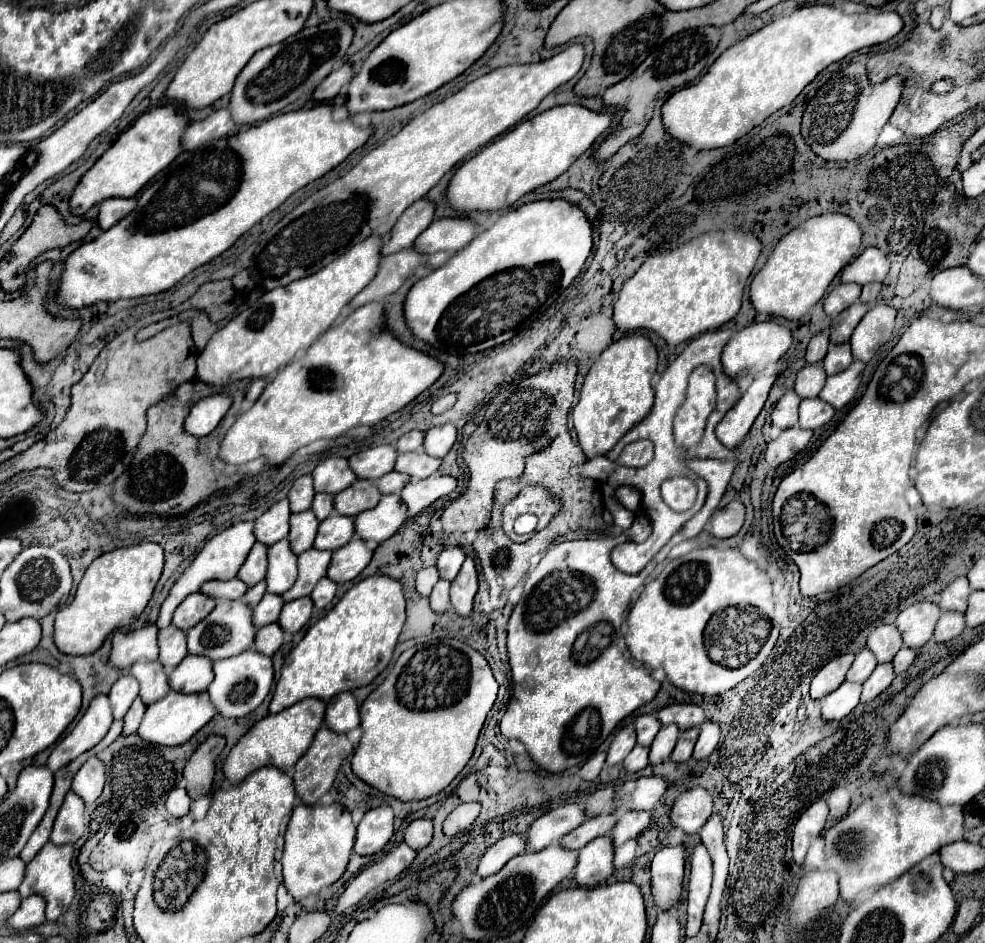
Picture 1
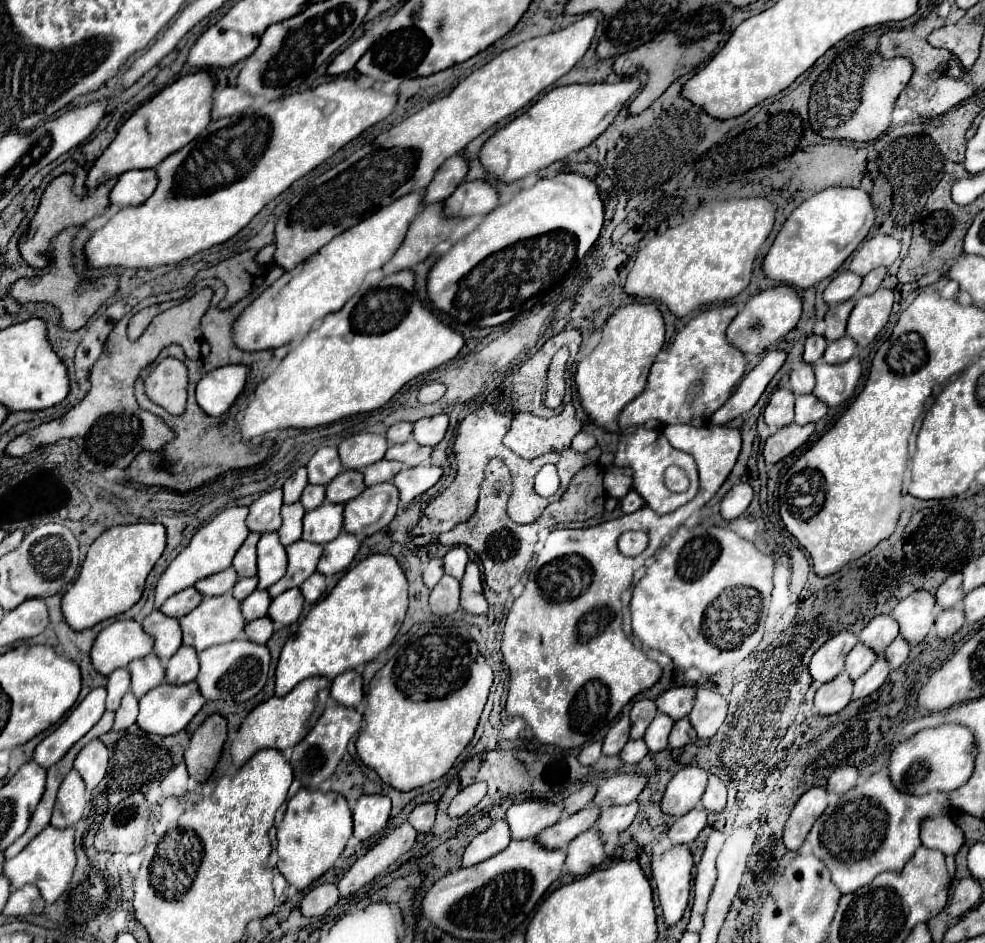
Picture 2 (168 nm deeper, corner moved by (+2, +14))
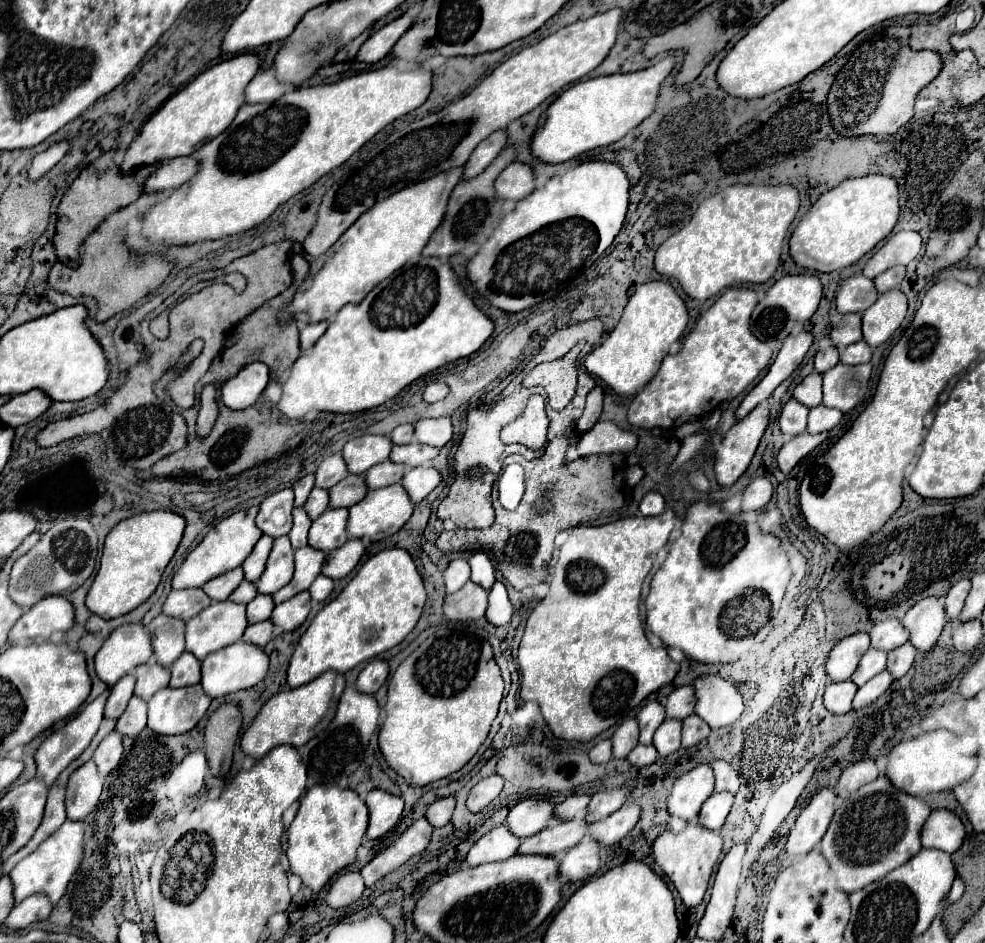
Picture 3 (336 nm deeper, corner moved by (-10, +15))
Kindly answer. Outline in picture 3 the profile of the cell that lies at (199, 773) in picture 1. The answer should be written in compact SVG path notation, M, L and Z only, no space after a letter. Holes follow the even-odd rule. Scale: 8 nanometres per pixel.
M222 704L208 720L204 730L206 758L214 776L226 776L232 764L234 744L238 740L242 714L236 704Z

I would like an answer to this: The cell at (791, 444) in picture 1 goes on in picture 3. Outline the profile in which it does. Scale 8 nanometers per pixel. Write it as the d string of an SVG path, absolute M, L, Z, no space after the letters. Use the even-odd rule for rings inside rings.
M828 432L822 434L800 434L794 436L790 442L786 442L782 446L782 450L778 452L778 466L784 474L788 474L806 454L810 454L816 446L820 446L824 440L828 438Z

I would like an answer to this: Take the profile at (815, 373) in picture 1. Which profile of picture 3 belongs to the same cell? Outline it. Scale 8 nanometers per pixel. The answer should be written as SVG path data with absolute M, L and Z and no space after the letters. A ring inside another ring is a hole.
M818 372L808 374L796 388L792 394L800 404L814 408L822 402L822 376Z

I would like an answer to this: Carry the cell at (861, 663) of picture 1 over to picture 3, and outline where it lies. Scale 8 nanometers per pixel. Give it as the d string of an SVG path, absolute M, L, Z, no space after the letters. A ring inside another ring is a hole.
M870 648L862 656L856 672L852 674L852 682L856 686L864 686L870 678L874 678L876 674L880 674L884 668L886 668L886 652L878 652L878 650Z

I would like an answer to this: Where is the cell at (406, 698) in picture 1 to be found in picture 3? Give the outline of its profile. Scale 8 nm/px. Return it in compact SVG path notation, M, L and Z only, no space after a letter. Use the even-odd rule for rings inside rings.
M444 626L422 642L388 682L386 720L378 746L388 766L410 786L426 786L460 770L484 744L498 714L504 680L488 640Z

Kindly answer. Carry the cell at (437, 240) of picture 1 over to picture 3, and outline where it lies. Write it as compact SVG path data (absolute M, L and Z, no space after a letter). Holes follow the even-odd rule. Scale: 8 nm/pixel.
M512 162L502 170L496 182L496 194L504 200L522 200L534 190L534 170L528 164Z

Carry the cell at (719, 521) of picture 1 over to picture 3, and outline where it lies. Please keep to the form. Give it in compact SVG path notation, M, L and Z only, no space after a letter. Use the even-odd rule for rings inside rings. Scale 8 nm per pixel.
M754 478L750 486L744 490L744 500L742 500L742 510L762 510L772 498L772 484L768 478Z

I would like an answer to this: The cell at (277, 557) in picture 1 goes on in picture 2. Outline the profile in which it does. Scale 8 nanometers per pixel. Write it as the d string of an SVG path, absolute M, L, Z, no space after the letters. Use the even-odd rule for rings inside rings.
M266 533L258 541L258 587L268 589L276 581L280 581L286 573L288 557L286 549L280 543L278 533Z

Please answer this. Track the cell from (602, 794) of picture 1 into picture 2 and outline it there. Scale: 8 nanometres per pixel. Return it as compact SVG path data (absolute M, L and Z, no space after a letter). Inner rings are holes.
M586 783L580 791L572 793L572 795L564 801L564 805L566 805L566 817L568 817L568 815L572 815L572 813L576 813L576 811L580 811L580 809L584 809L584 807L594 799L596 789L598 789L596 785Z

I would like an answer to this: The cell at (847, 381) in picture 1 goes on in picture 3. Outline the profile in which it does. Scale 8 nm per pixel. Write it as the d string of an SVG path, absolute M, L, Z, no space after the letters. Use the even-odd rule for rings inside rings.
M836 364L824 374L824 406L838 408L842 412L858 406L868 390L868 380L872 374L872 364L846 366Z

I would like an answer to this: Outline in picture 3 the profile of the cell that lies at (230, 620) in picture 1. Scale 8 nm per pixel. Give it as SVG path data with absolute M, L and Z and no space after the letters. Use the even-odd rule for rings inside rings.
M212 602L210 608L186 622L186 650L204 660L208 654L238 642L246 626L244 604Z

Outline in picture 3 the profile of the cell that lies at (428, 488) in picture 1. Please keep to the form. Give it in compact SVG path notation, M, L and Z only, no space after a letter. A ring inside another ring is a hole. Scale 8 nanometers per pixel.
M418 466L404 474L402 486L406 488L412 502L424 500L440 484L440 474L432 466Z

